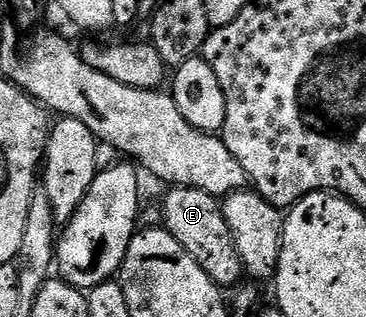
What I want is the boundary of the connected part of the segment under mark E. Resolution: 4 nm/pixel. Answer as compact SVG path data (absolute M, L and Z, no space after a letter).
M171 186L168 194L163 198L163 222L162 229L170 232L201 264L205 276L213 280L220 288L235 288L244 281L245 275L241 256L237 256L237 248L233 244L233 236L229 232L229 224L225 220L221 209L220 199L215 198L209 192L201 192L201 188L189 188L188 186Z

